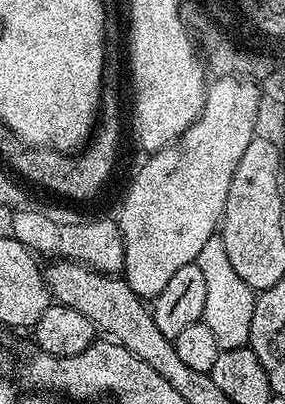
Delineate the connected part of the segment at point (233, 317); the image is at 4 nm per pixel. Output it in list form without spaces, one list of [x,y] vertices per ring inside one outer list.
[[[222,236],[211,237],[209,243],[205,243],[205,247],[201,247],[201,255],[197,263],[201,267],[201,276],[205,279],[205,311],[202,324],[207,325],[209,331],[213,331],[213,339],[217,339],[220,350],[244,348],[249,342],[249,327],[253,319],[256,290],[251,289],[249,283],[245,283],[245,279],[241,279],[241,275],[237,275],[237,271],[233,271],[233,263],[229,263],[229,254],[225,252]]]

